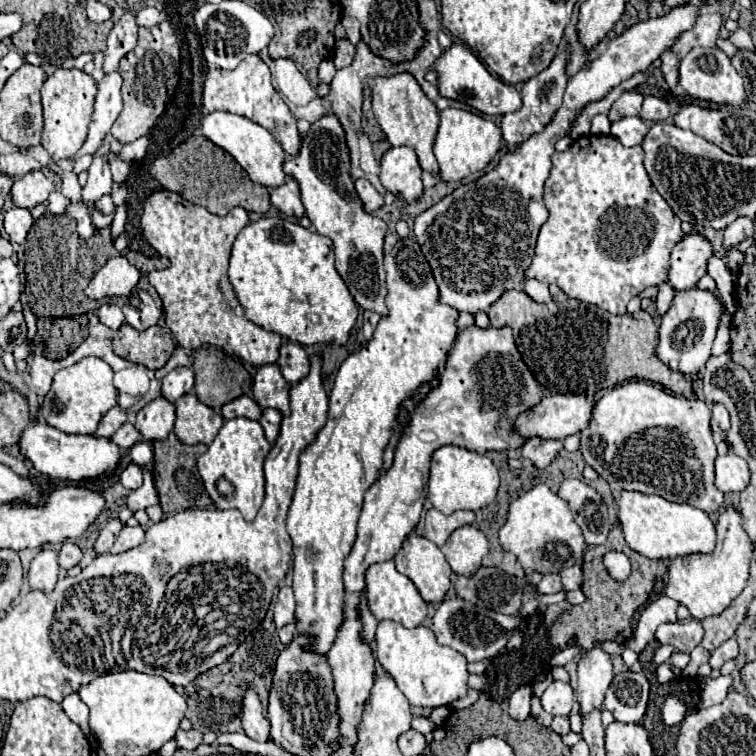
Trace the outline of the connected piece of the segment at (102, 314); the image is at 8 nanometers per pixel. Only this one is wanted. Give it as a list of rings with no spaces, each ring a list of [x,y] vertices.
[[[103,304],[99,308],[99,320],[101,320],[101,324],[109,326],[111,330],[119,330],[121,324],[125,322],[125,316],[123,316],[119,306],[115,306],[115,304]]]

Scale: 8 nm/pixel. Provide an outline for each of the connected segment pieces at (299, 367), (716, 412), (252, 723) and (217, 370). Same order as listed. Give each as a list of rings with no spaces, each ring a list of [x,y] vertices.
[[[287,342],[281,346],[281,358],[277,364],[279,364],[285,380],[291,384],[297,384],[309,374],[311,358],[307,356],[307,352],[303,350],[301,344]]]
[[[715,404],[711,412],[713,412],[713,424],[721,430],[729,430],[729,412],[725,412],[721,404]]]
[[[247,686],[245,690],[245,698],[241,702],[241,722],[243,722],[243,730],[249,738],[265,742],[269,740],[269,720],[265,716],[263,704],[255,692],[255,688]]]
[[[203,346],[203,348],[195,350],[193,358],[195,358],[193,360],[195,394],[205,406],[209,406],[215,412],[219,412],[221,406],[225,406],[227,402],[231,402],[231,400],[235,400],[239,396],[251,394],[251,376],[249,376],[249,372],[243,368],[243,364],[237,358],[225,354],[219,348],[213,348],[213,346]]]

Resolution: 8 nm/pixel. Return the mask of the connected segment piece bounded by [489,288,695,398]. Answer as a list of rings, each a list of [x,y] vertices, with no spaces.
[[[515,288],[507,290],[491,306],[489,320],[493,328],[509,326],[513,330],[517,350],[523,354],[527,368],[547,392],[571,394],[575,376],[575,384],[585,384],[587,396],[595,396],[599,390],[611,390],[613,386],[619,386],[621,382],[633,378],[651,380],[685,398],[695,396],[693,378],[671,370],[657,358],[655,350],[659,330],[653,318],[643,310],[639,310],[637,314],[613,316],[605,310],[597,310],[597,306],[571,300],[563,292],[553,292],[553,302],[539,304],[521,288]]]

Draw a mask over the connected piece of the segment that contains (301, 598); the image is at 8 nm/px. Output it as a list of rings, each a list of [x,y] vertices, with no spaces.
[[[399,238],[395,248],[385,256],[387,270],[387,318],[381,320],[371,338],[371,342],[363,344],[363,348],[345,358],[341,364],[337,378],[333,382],[333,390],[329,396],[329,414],[327,424],[319,430],[315,442],[299,456],[299,476],[297,488],[293,496],[293,504],[287,516],[287,532],[293,540],[293,592],[297,598],[297,630],[299,634],[313,634],[313,646],[307,650],[327,654],[337,630],[343,622],[343,560],[349,556],[351,546],[355,542],[357,518],[363,506],[363,494],[377,480],[379,468],[383,464],[383,450],[393,434],[397,424],[399,406],[405,398],[413,396],[415,390],[435,376],[439,364],[445,362],[449,348],[457,338],[457,316],[459,312],[447,310],[447,306],[439,304],[439,290],[433,280],[431,268],[413,238]]]

